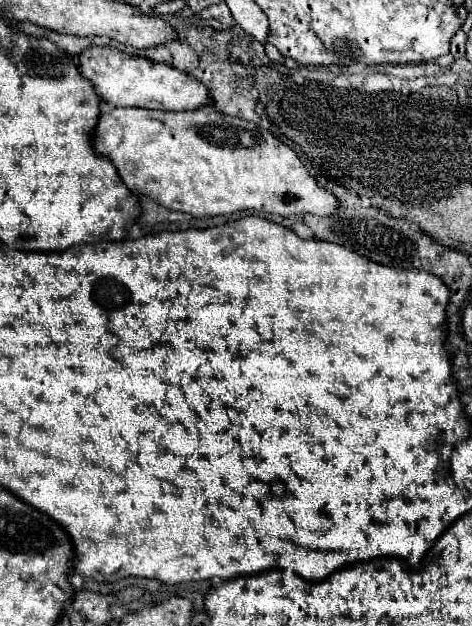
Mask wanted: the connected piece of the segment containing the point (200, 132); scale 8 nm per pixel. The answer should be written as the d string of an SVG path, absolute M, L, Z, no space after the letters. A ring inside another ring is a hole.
M103 107L95 129L93 149L113 161L121 179L133 193L137 191L141 197L149 197L167 209L191 213L195 217L231 215L237 211L257 211L279 217L305 213L327 217L339 209L337 197L323 189L301 163L297 153L283 141L279 141L269 129L241 117L211 111L209 107L181 113Z

